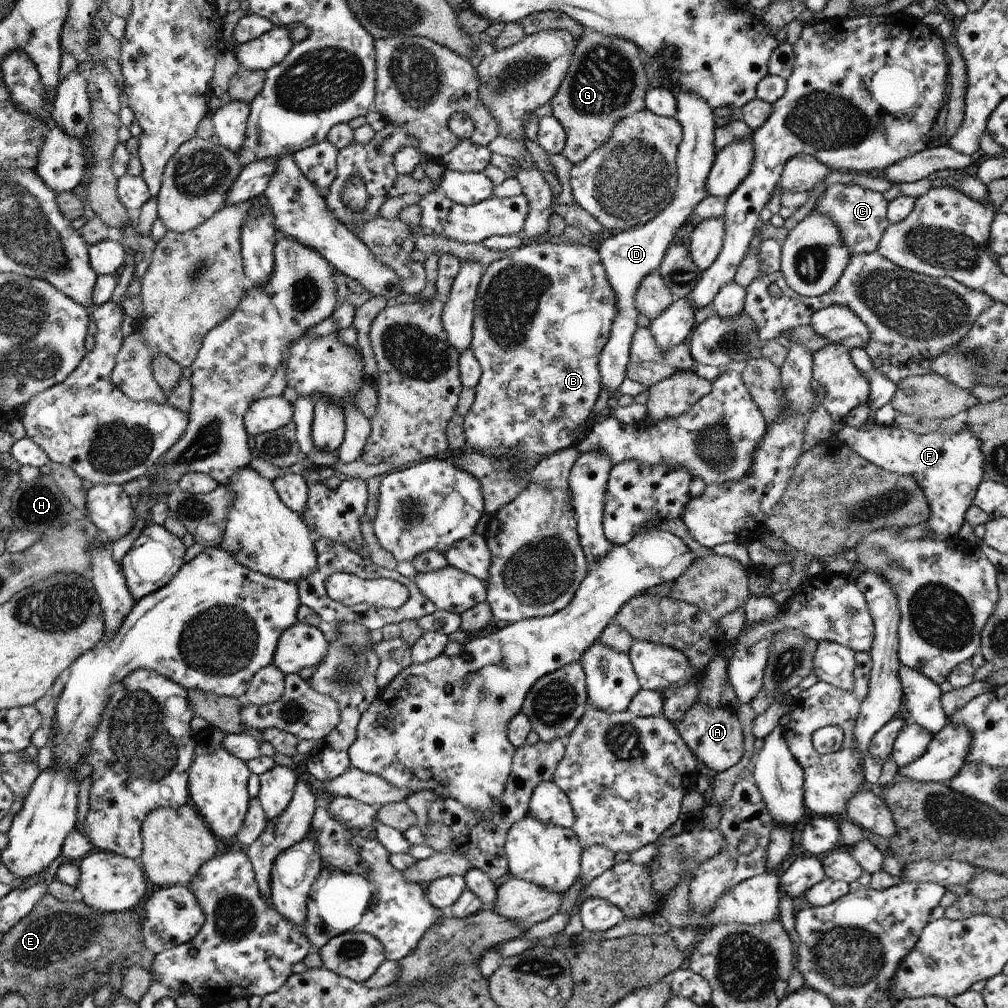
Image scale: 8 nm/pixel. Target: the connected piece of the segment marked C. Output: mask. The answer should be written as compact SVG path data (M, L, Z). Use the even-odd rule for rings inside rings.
M836 183L827 185L823 194L820 194L817 203L815 204L812 212L818 212L818 214L824 214L828 216L838 228L840 228L840 236L842 236L842 242L844 246L848 246L850 250L850 256L856 256L856 254L868 254L877 250L880 239L884 236L884 231L888 228L889 220L887 217L887 204L881 192L876 192L860 185Z

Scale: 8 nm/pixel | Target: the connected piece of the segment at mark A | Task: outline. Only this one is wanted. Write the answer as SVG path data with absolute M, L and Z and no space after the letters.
M694 702L682 722L674 724L682 740L686 742L692 754L714 772L721 773L733 767L739 768L746 761L746 750L742 725L736 715L735 707L711 709Z

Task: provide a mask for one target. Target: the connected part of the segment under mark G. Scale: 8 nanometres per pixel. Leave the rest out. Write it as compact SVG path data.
M584 29L576 42L568 72L550 100L552 116L566 131L564 158L573 165L588 158L612 136L616 122L646 109L644 98L649 87L640 48L634 42Z

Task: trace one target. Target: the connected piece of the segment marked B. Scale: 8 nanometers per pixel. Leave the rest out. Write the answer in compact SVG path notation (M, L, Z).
M527 240L521 247L508 251L508 256L488 264L483 272L478 294L475 300L476 312L472 328L471 348L480 362L481 376L475 387L475 400L463 416L463 427L466 435L466 449L479 453L496 452L497 450L514 450L535 460L550 454L561 452L568 446L575 446L588 434L589 416L600 394L600 353L610 338L610 330L616 318L616 294L610 286L600 253L592 246L581 245L571 241L571 244L554 242L535 242Z

